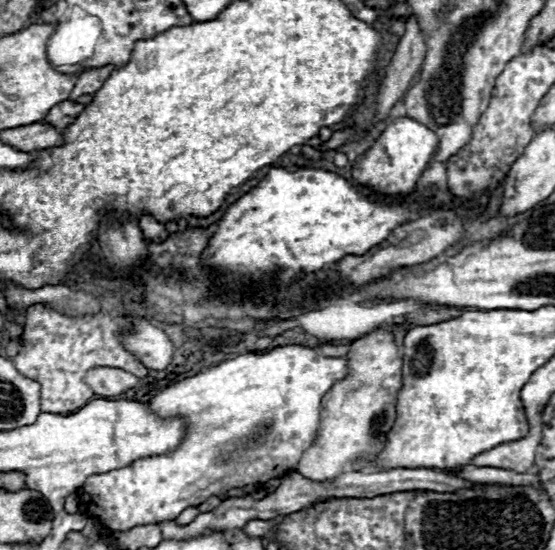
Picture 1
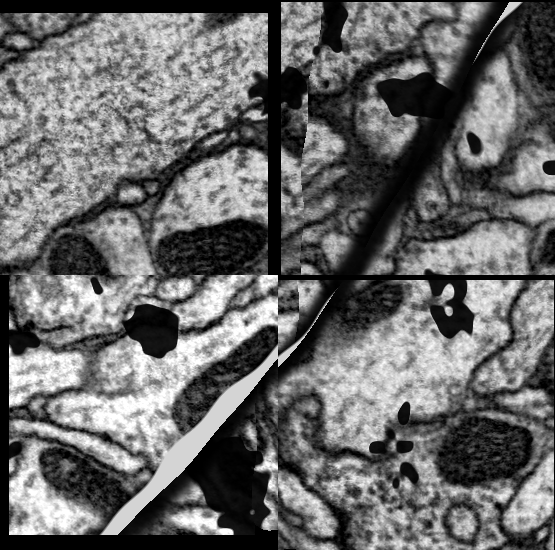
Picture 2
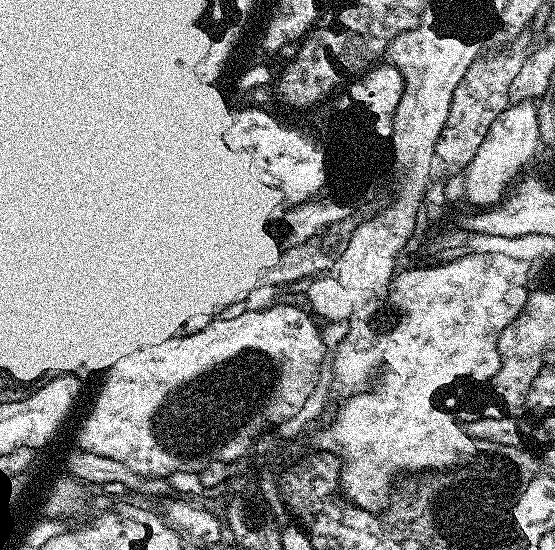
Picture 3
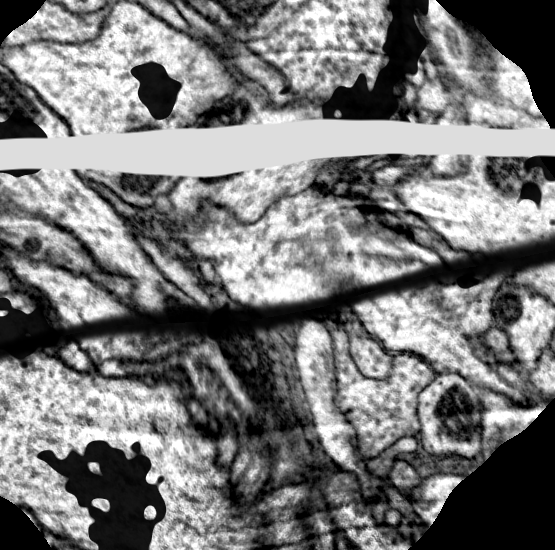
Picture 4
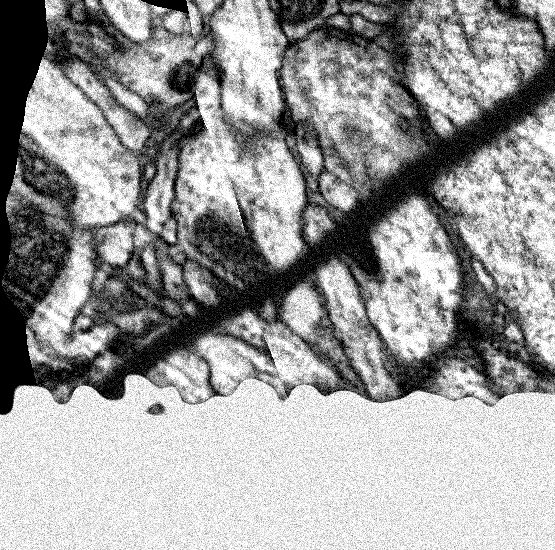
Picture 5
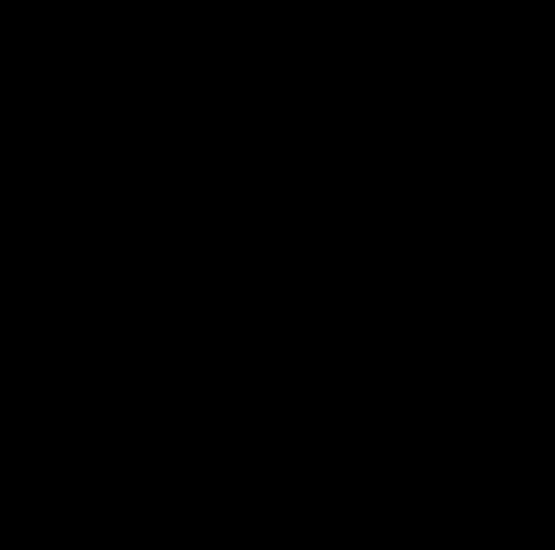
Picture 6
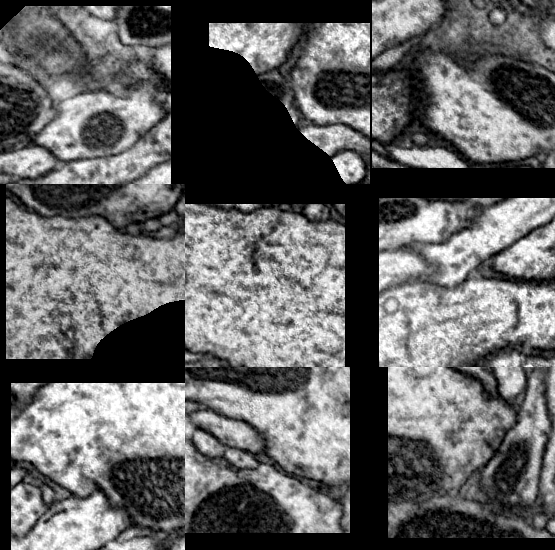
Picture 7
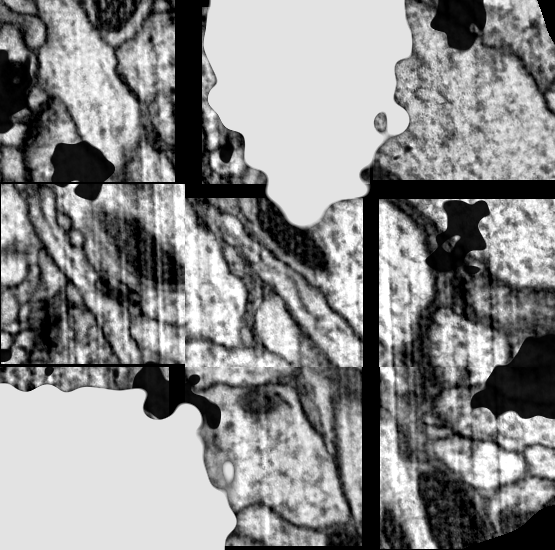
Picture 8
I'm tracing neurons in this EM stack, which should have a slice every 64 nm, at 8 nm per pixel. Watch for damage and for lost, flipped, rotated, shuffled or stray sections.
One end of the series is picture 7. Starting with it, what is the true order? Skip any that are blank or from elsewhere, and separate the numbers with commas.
7, 2, 3, 5, 8, 1, 4

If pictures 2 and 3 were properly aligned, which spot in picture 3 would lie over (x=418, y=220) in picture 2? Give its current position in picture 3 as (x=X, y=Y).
(x=414, y=256)

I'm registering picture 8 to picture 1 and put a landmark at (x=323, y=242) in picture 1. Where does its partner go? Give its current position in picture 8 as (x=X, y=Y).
(x=354, y=295)

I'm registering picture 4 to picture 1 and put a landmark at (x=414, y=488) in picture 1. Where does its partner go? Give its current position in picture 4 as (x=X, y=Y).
(x=243, y=45)

